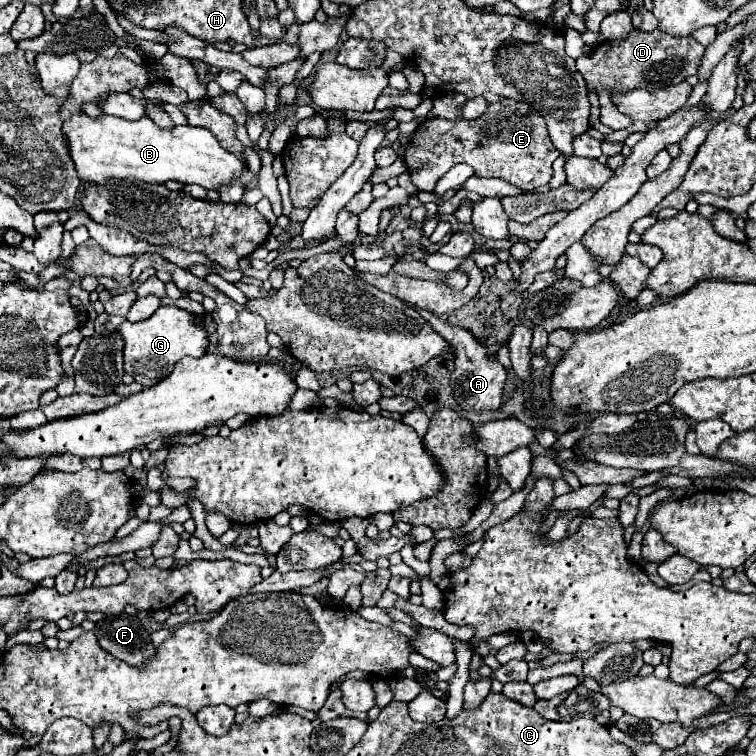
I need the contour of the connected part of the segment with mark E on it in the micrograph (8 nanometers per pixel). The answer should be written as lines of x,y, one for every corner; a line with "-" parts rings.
504,99
490,103
486,113
474,121
426,119
418,125
404,151
412,183
418,191
434,191
438,179
458,163
468,163
476,177
498,177
524,191
536,191
552,179
552,163
558,151
550,145
546,121
526,103

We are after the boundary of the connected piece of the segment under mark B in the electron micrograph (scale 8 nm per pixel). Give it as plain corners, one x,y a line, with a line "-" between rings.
80,113
64,121
62,131
68,139
78,177
98,185
106,185
112,179
136,179
144,183
178,181
196,183
208,191
220,191
222,187
230,187
234,181
240,181
242,189
248,191
248,185
258,179
258,173
250,171
248,165
234,153
220,147
218,139
214,139
210,131
192,125
158,129
148,117
138,121
126,121
110,115
90,119
86,113

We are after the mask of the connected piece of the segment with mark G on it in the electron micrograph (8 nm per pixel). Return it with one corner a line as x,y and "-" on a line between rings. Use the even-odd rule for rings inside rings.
160,307
150,319
130,323
124,321
116,333
122,335
124,341
124,369
128,375
132,375
134,381
142,383
144,387
156,385
160,379
164,379
174,363
178,363
182,357
200,357
208,349
208,333
202,325
194,323
194,315
178,309
178,307

